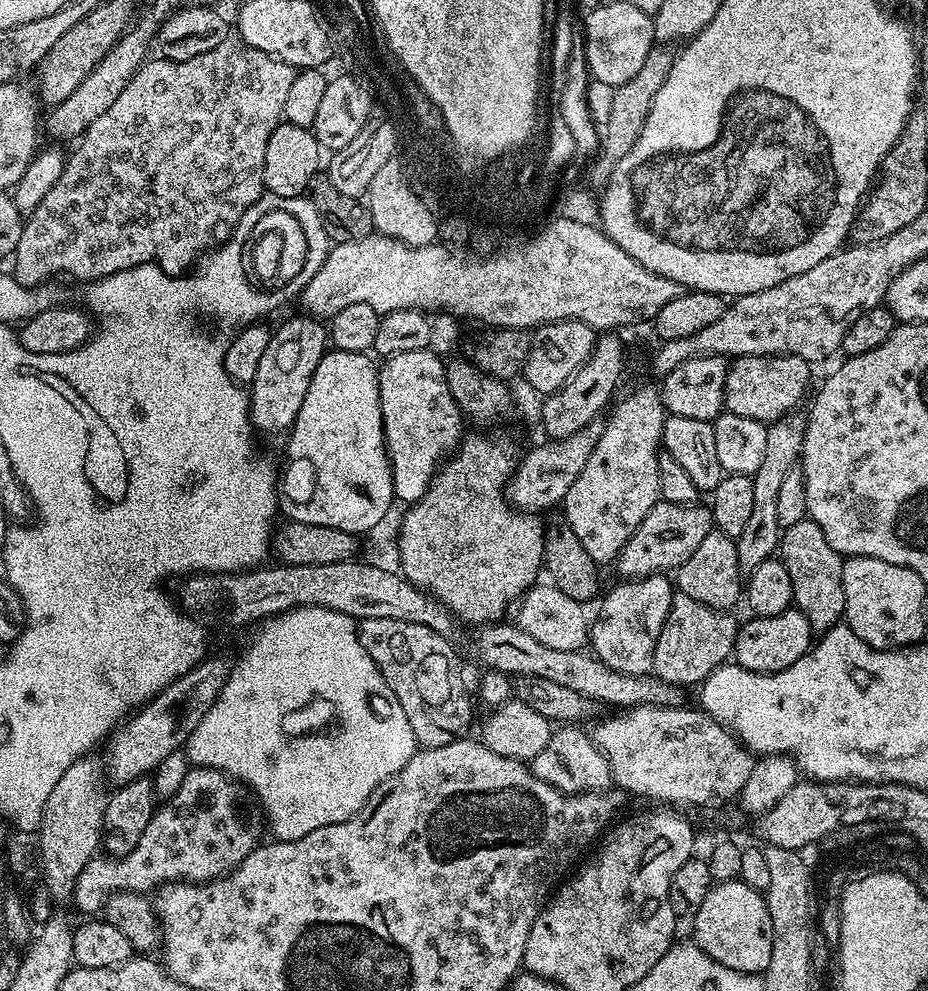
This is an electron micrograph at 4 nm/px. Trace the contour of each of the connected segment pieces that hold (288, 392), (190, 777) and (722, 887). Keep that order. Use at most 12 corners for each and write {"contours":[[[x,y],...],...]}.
{"contours":[[[317,317],[272,332],[250,385],[250,414],[291,429],[330,344]],[[189,767],[138,846],[94,858],[71,903],[207,882],[258,846],[237,781]],[[713,883],[691,939],[722,966],[763,974],[772,932],[765,893]]]}

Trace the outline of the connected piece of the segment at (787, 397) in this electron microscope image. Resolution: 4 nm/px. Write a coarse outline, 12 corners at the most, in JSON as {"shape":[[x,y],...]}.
{"shape":[[738,356],[724,408],[771,422],[795,409],[809,361]]}

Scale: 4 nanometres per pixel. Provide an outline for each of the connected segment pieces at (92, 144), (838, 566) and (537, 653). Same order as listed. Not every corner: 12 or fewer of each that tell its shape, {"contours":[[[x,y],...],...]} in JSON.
{"contours":[[[145,59],[14,276],[183,273],[265,195],[297,69]],[[819,526],[783,529],[778,558],[813,633],[841,623],[842,566]],[[515,623],[480,638],[488,668],[616,710],[685,707],[685,689],[542,646]]]}

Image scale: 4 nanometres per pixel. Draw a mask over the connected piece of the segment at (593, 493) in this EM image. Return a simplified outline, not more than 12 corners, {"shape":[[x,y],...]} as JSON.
{"shape":[[622,401],[562,505],[597,565],[660,500],[664,406]]}

